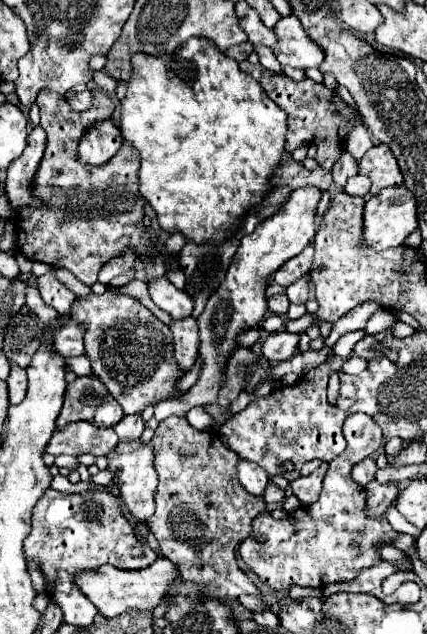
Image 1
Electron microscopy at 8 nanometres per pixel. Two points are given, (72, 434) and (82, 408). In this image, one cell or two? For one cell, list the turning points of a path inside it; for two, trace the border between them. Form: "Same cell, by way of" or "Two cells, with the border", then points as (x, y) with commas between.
Two cells, with the border (56, 430), (64, 429), (67, 425), (70, 425), (71, 423), (77, 421), (88, 421), (89, 423), (95, 425), (95, 427), (100, 428), (113, 428)

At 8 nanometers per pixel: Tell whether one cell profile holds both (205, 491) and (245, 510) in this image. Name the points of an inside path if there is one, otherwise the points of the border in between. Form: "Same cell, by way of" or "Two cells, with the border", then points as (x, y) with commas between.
Same cell, by way of (216, 489), (235, 514)

